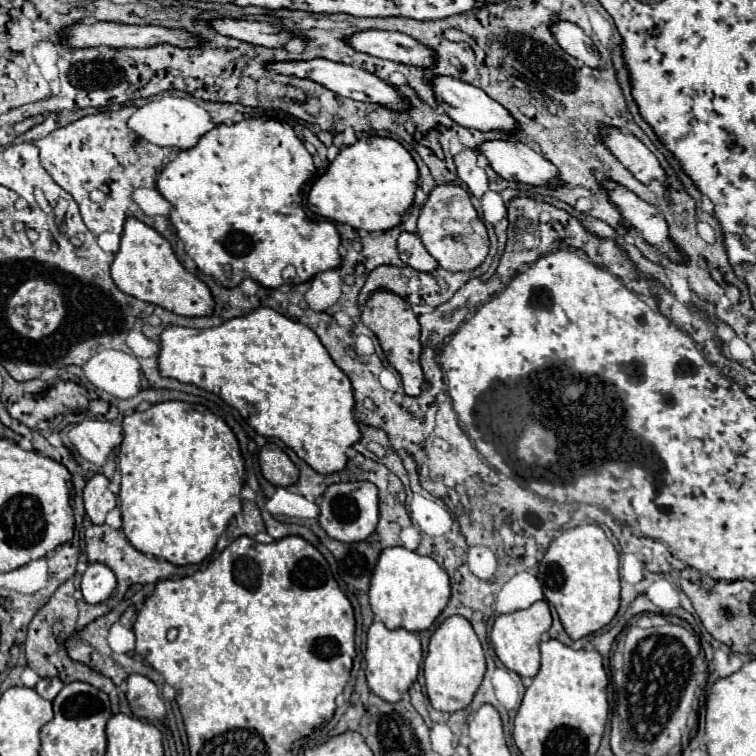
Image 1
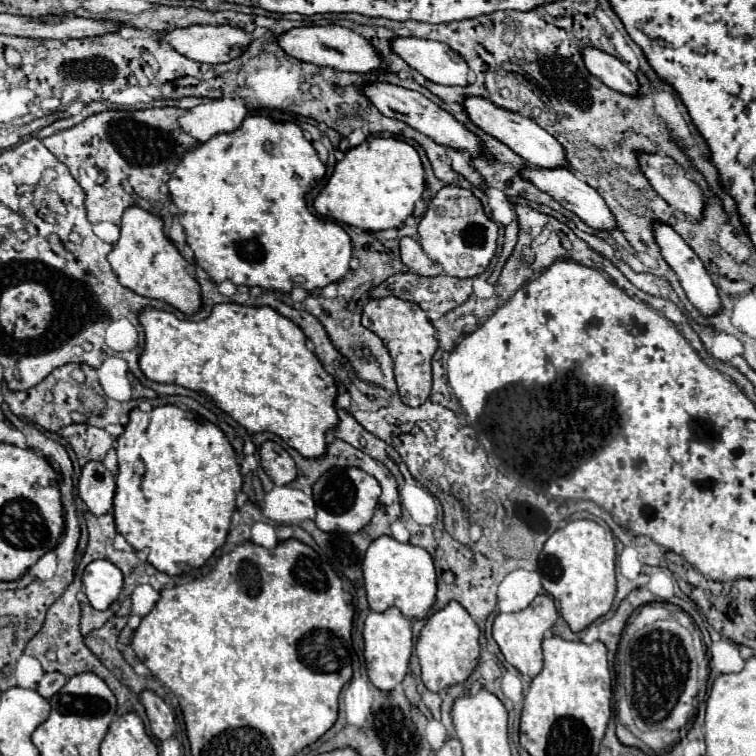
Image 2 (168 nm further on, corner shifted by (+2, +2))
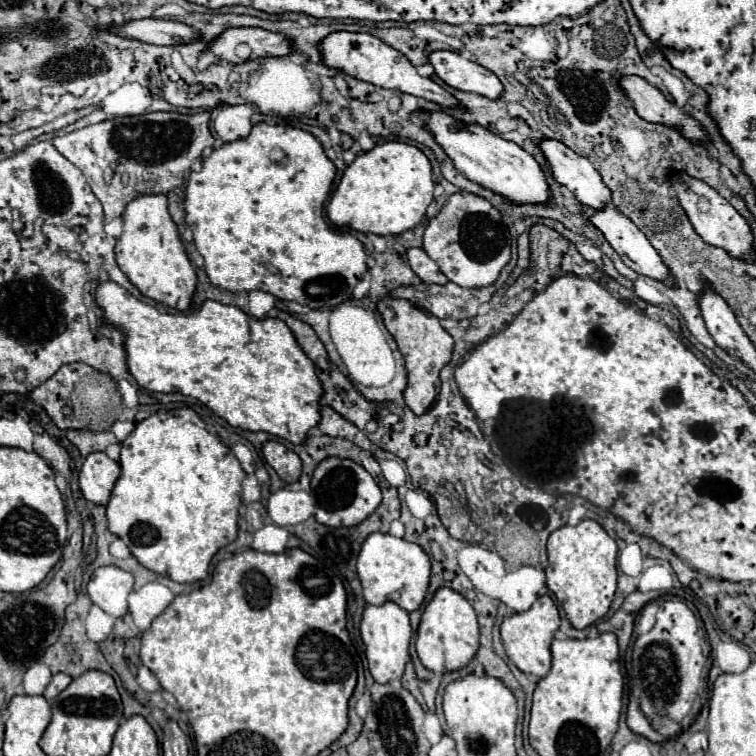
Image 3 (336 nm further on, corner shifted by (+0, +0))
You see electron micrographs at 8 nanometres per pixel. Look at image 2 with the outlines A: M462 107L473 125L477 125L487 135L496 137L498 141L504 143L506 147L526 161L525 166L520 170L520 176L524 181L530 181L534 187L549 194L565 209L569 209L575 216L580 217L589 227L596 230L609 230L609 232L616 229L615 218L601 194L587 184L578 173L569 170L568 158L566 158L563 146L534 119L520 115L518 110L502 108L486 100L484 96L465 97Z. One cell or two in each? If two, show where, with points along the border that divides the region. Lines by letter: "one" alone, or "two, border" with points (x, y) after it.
A: two, border (526, 164), (529, 163), (533, 167), (567, 168)

